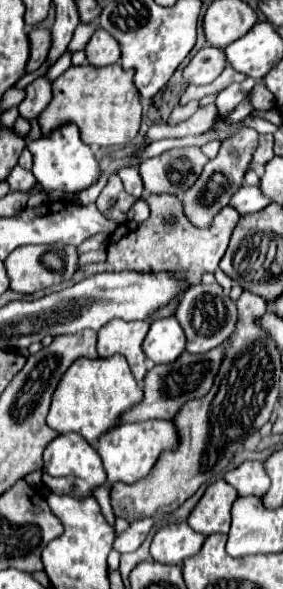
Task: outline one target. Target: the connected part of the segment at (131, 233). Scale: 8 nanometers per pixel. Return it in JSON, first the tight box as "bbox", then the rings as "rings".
{"bbox":[67,194,241,284],"rings":[[[146,194],[144,200],[150,209],[150,216],[145,222],[123,222],[109,238],[107,246],[107,260],[99,264],[89,264],[77,270],[77,274],[67,282],[75,284],[87,276],[105,272],[105,264],[115,264],[115,270],[135,270],[135,272],[157,272],[157,270],[169,270],[169,272],[183,272],[183,276],[191,276],[191,284],[201,282],[203,272],[215,272],[225,250],[229,244],[229,238],[233,234],[233,228],[237,226],[237,220],[241,218],[239,212],[233,206],[223,208],[219,216],[215,216],[215,224],[207,230],[195,228],[187,224],[187,218],[183,216],[181,200],[173,194]]]}

